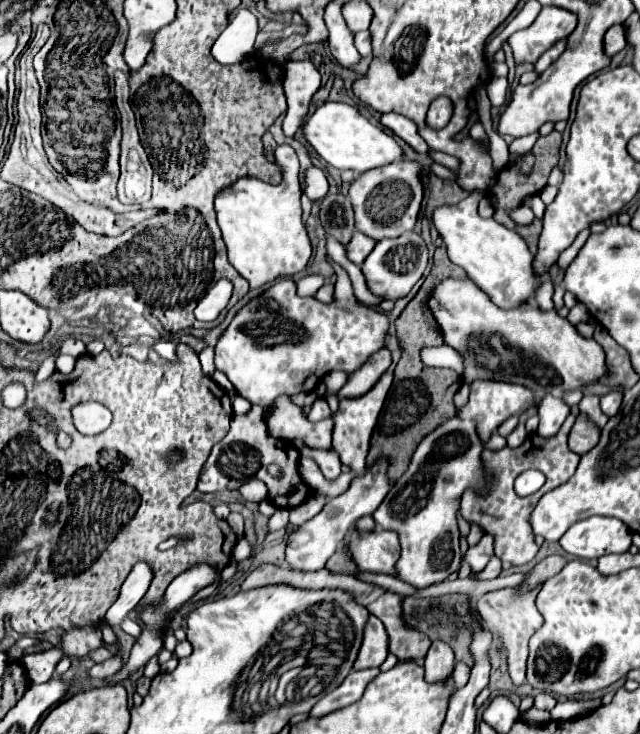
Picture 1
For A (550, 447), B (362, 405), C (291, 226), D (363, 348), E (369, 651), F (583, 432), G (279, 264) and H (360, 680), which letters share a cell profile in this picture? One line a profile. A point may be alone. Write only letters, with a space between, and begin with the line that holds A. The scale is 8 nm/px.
A
B
C G
D
E
F
H

